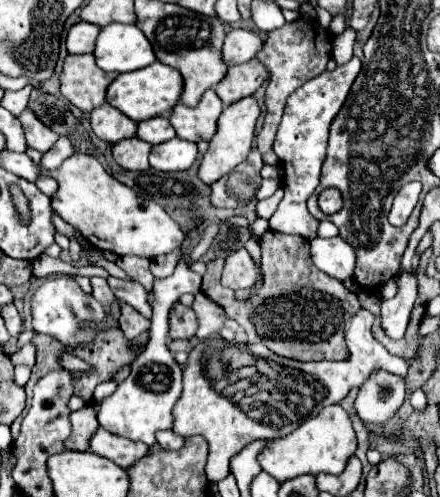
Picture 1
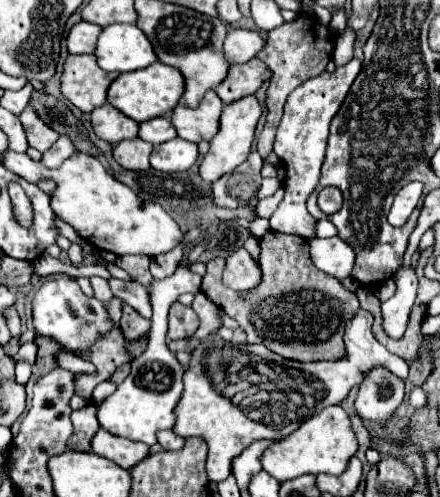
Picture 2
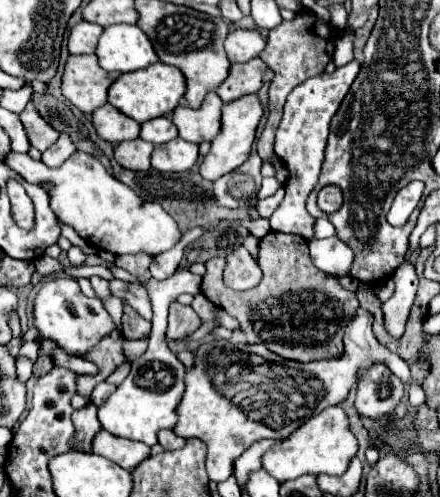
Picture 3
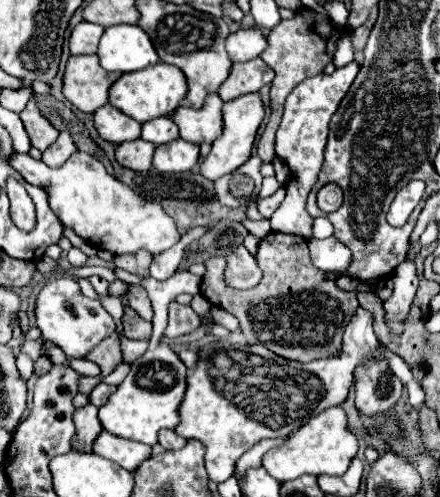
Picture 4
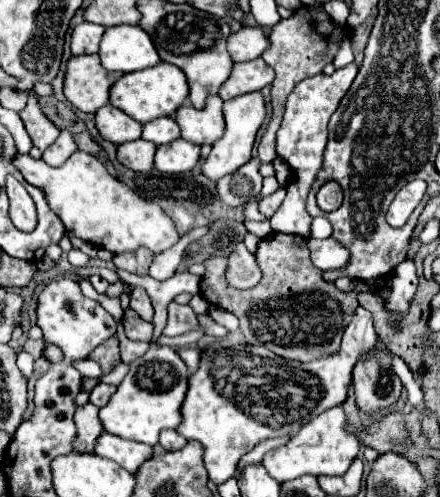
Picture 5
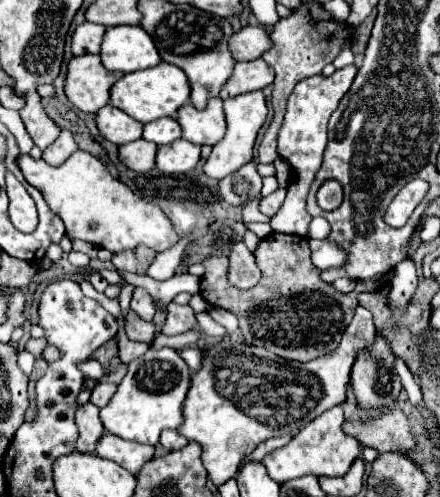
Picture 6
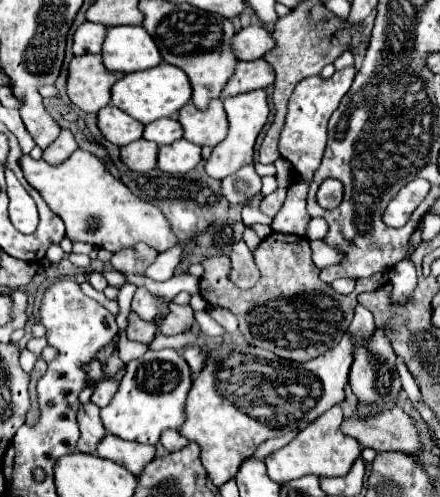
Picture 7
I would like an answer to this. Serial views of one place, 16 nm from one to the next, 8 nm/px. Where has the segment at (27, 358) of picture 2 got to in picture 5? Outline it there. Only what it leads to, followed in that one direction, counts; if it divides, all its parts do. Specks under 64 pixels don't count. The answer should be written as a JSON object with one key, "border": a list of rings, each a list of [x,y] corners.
{"border":[[[40,338],[40,340],[28,340],[28,342],[24,344],[22,352],[28,352],[28,354],[36,360],[36,358],[42,356],[42,348],[44,348],[44,344],[46,344],[46,342],[44,342],[42,338]]]}

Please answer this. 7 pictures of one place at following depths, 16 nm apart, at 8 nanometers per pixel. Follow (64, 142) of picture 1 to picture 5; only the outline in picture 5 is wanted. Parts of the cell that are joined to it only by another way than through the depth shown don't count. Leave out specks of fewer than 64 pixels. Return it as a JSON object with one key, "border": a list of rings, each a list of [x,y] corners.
{"border":[[[62,130],[60,136],[58,136],[58,140],[56,140],[48,150],[44,150],[42,160],[44,160],[46,164],[50,164],[50,166],[60,166],[60,164],[64,164],[74,152],[76,152],[76,144],[74,144],[74,140],[72,140],[72,134],[70,134],[68,130]]]}

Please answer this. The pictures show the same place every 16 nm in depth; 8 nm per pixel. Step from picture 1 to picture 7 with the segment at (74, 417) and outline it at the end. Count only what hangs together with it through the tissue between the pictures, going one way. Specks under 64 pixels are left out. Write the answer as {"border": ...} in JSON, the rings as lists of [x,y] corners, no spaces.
{"border":[[[92,402],[80,406],[80,412],[78,412],[76,420],[80,422],[78,450],[94,454],[96,452],[96,444],[106,434],[104,426],[102,426],[102,420],[100,420],[100,408],[96,404],[92,404]]]}

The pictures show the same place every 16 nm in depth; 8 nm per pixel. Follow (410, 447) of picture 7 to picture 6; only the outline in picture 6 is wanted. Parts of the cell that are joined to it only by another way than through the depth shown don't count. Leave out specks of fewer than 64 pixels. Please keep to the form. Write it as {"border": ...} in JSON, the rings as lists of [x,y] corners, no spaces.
{"border":[[[388,410],[378,420],[370,424],[344,424],[344,432],[356,436],[364,446],[370,446],[378,452],[390,452],[396,448],[412,448],[414,438],[408,426],[406,416],[400,410]]]}

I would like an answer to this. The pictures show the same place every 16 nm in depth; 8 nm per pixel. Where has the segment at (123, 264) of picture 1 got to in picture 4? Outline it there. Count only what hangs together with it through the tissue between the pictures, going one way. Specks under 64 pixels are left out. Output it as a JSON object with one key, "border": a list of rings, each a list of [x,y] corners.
{"border":[[[136,252],[136,254],[120,254],[114,258],[114,264],[118,268],[124,268],[136,276],[142,276],[142,278],[150,278],[150,272],[148,272],[148,266],[152,262],[152,254],[148,252]]]}

